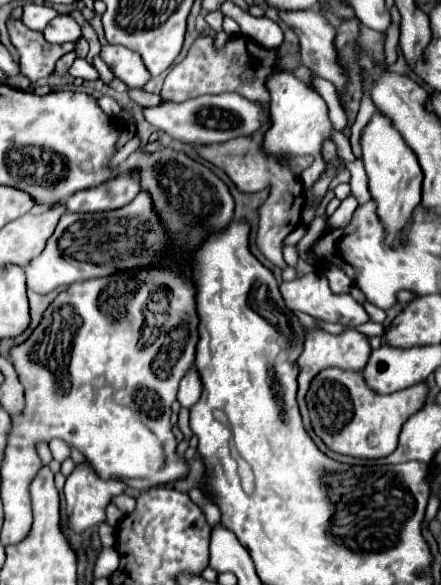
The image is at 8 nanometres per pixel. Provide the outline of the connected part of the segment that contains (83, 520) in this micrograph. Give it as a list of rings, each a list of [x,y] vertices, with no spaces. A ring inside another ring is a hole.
[[[87,461],[75,465],[63,489],[67,499],[69,529],[85,531],[87,527],[105,523],[105,507],[115,495],[121,495],[123,491],[123,483],[103,481]]]

